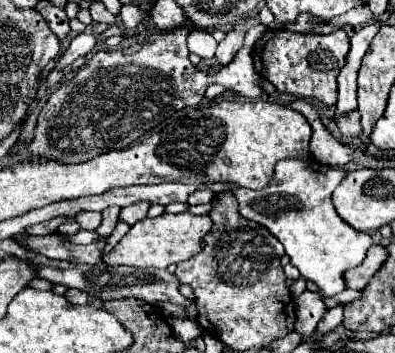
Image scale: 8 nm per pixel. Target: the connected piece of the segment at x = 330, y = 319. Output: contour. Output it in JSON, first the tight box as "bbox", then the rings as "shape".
{"bbox":[317,305,343,333],"shape":[[[337,305],[337,307],[333,307],[333,309],[327,309],[327,313],[323,315],[323,319],[319,321],[317,333],[329,333],[329,331],[335,329],[341,321],[343,321],[343,305]]]}

